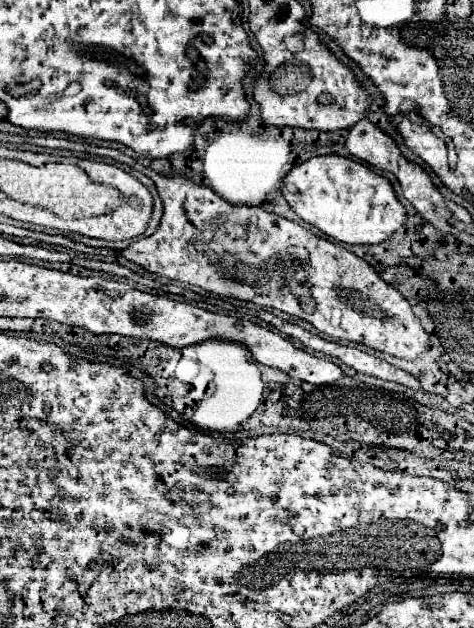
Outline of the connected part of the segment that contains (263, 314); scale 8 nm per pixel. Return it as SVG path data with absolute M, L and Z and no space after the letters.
M263 310L256 314L262 321L273 324L279 332L299 340L303 346L311 348L311 350L317 350L317 352L323 352L327 356L333 356L333 358L339 358L341 362L345 362L347 366L355 368L357 372L363 372L363 374L369 374L369 376L377 376L377 378L383 378L383 380L391 380L391 382L399 382L403 386L409 386L413 388L415 392L421 390L421 384L419 384L419 378L407 374L405 370L399 370L395 366L391 366L389 362L385 360L379 360L377 356L373 354L367 354L359 348L351 348L351 346L343 346L343 344L337 344L337 342L329 342L329 340L323 340L321 336L317 334L311 334L307 330L303 330L301 326L295 326L295 324L285 324L283 318L279 316L273 316L273 314Z

